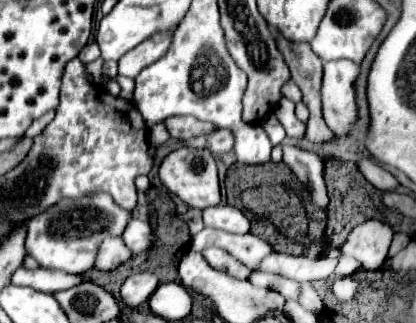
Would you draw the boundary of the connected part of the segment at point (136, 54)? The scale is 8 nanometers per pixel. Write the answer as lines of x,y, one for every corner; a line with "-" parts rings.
170,30
168,34
154,34
152,38
148,38
148,42
142,42
140,46
132,48
128,54
124,54
118,60
118,74
136,78
142,68
156,62
160,56
164,56
164,50
168,50
170,46
172,34
174,30

